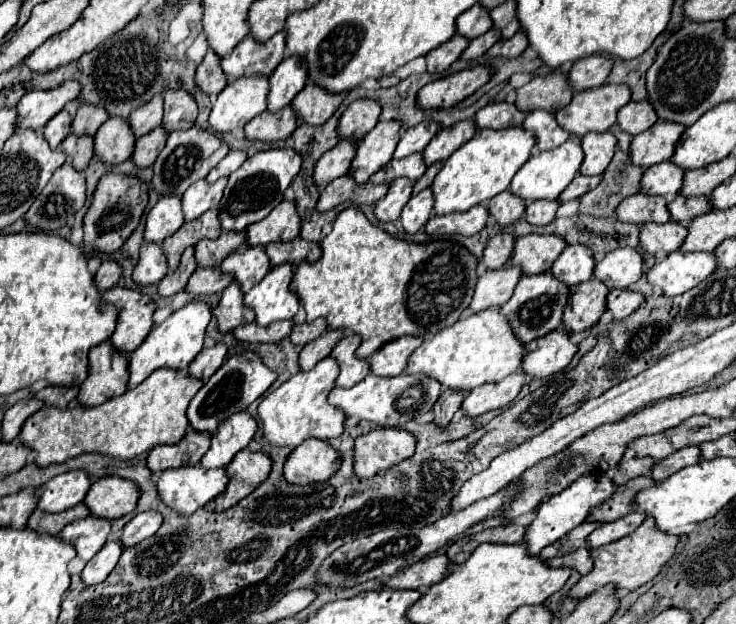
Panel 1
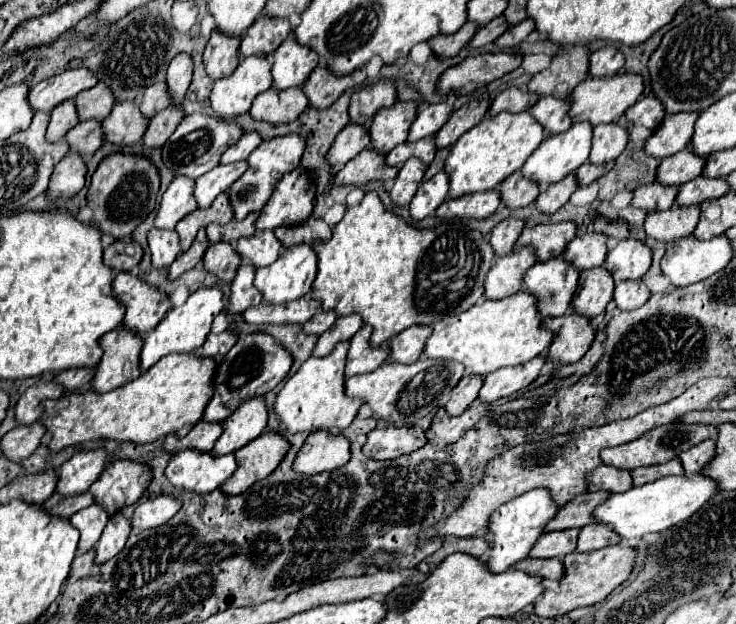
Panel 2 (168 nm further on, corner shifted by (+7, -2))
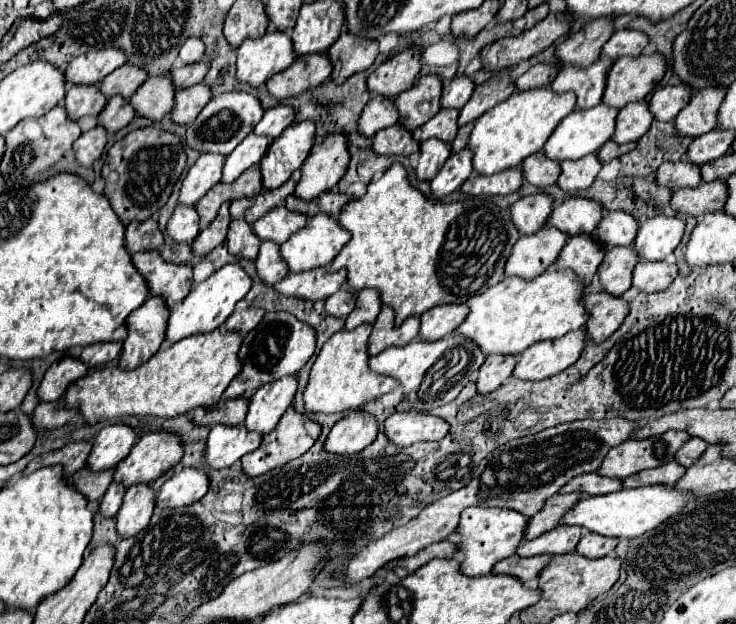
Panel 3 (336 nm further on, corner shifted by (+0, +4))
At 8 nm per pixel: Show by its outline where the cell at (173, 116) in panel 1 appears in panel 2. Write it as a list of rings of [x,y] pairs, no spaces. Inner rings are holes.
[[[179,53],[173,57],[167,69],[167,85],[169,93],[173,95],[173,105],[181,105],[185,91],[193,77],[193,59],[189,53]]]

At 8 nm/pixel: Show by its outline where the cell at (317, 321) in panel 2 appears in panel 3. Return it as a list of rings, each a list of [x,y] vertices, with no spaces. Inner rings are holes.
[[[338,291],[338,293],[334,293],[332,297],[326,299],[324,307],[326,307],[326,313],[332,315],[332,317],[348,317],[350,311],[354,309],[354,303],[356,303],[354,293]]]

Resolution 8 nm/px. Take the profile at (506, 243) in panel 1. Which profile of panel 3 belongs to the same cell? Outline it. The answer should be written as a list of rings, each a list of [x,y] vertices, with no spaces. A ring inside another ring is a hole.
[[[548,195],[522,197],[510,207],[512,223],[516,225],[516,229],[520,229],[522,235],[532,235],[546,223],[550,209],[552,209],[552,197]]]

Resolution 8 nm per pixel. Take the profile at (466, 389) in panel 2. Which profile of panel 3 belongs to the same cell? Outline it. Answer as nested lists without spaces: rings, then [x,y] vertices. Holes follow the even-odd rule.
[[[488,355],[482,367],[478,369],[478,379],[476,379],[476,391],[478,395],[488,395],[494,389],[498,389],[510,375],[516,365],[518,357],[498,357],[498,355]]]

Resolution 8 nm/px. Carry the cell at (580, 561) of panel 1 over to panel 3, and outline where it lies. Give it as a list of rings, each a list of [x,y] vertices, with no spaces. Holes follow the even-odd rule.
[[[534,555],[534,557],[508,557],[504,561],[500,561],[498,565],[494,565],[494,573],[506,573],[506,575],[514,575],[520,577],[520,581],[528,583],[528,581],[536,581],[540,569],[544,569],[544,565],[548,565],[552,557],[548,555]]]

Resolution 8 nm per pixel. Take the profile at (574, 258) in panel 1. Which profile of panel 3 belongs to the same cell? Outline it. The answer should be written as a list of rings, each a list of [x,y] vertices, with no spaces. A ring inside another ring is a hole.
[[[612,211],[604,213],[600,225],[594,231],[596,241],[608,249],[608,247],[628,247],[636,237],[638,221],[626,213],[626,211]]]

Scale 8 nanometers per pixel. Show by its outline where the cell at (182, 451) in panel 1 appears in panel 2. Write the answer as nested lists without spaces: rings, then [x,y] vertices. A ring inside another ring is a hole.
[[[199,421],[185,437],[177,435],[167,435],[165,437],[165,449],[177,453],[179,449],[201,449],[201,451],[211,451],[215,441],[219,439],[223,431],[223,423],[209,423],[209,421]]]

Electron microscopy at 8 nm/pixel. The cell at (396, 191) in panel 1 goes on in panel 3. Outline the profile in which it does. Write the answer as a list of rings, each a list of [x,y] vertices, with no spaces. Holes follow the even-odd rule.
[[[428,139],[420,143],[420,159],[416,165],[416,179],[430,181],[444,161],[450,157],[450,143],[442,143],[438,139]]]

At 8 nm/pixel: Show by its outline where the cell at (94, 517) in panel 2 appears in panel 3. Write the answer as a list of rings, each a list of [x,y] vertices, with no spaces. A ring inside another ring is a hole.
[[[112,483],[112,485],[108,487],[108,491],[104,493],[104,497],[100,499],[98,513],[100,513],[102,517],[108,517],[108,519],[112,519],[112,517],[118,513],[120,505],[122,505],[122,497],[124,497],[124,493],[126,493],[124,485]]]

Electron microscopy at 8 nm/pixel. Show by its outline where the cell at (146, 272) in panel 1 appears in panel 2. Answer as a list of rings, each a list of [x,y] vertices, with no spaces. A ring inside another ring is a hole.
[[[151,229],[149,231],[149,249],[153,257],[153,267],[169,267],[181,253],[181,243],[177,231],[169,229]]]

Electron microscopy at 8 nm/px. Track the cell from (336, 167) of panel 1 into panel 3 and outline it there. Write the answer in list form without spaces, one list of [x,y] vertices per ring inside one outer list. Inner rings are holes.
[[[372,97],[364,111],[360,113],[358,133],[364,137],[374,137],[380,129],[386,129],[398,121],[398,111],[392,99]]]

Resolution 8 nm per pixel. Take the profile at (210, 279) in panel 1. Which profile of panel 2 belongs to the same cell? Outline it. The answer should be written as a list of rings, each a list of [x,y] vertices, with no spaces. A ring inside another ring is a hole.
[[[217,241],[207,249],[207,253],[203,257],[203,265],[207,271],[217,275],[219,279],[231,281],[237,273],[237,267],[241,265],[241,257],[231,243]]]

